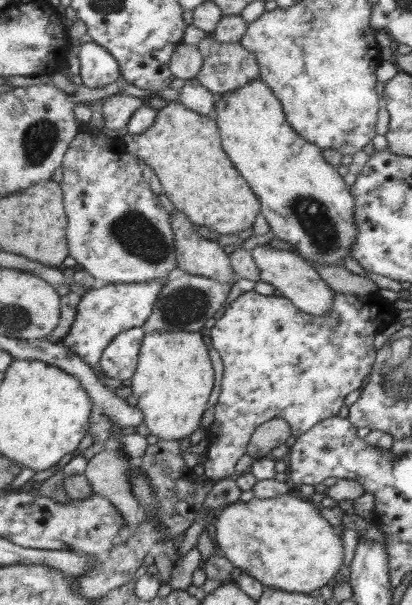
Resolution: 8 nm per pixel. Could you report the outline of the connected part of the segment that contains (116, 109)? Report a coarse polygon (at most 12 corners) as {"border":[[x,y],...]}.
{"border":[[115,94],[101,106],[103,124],[120,131],[126,127],[143,99],[140,97]]}

